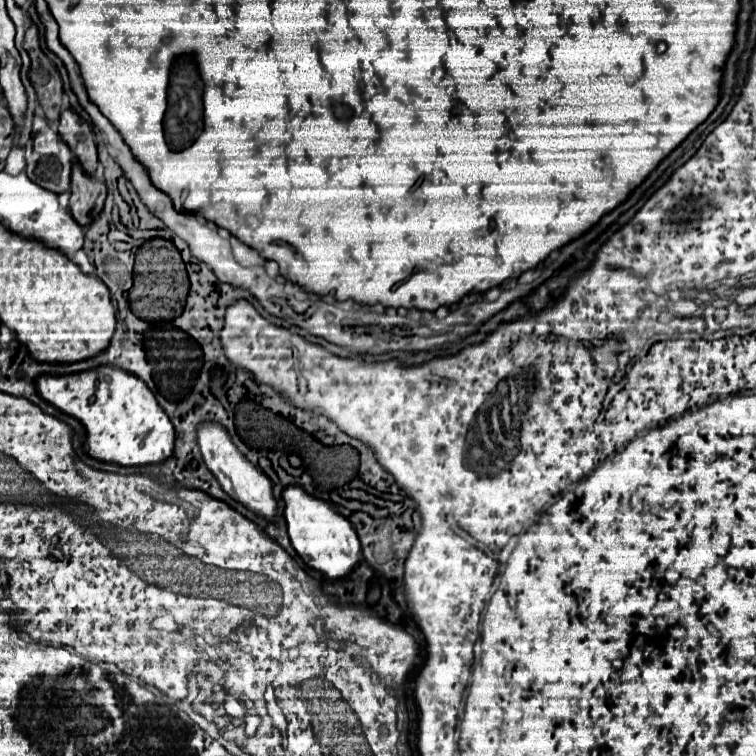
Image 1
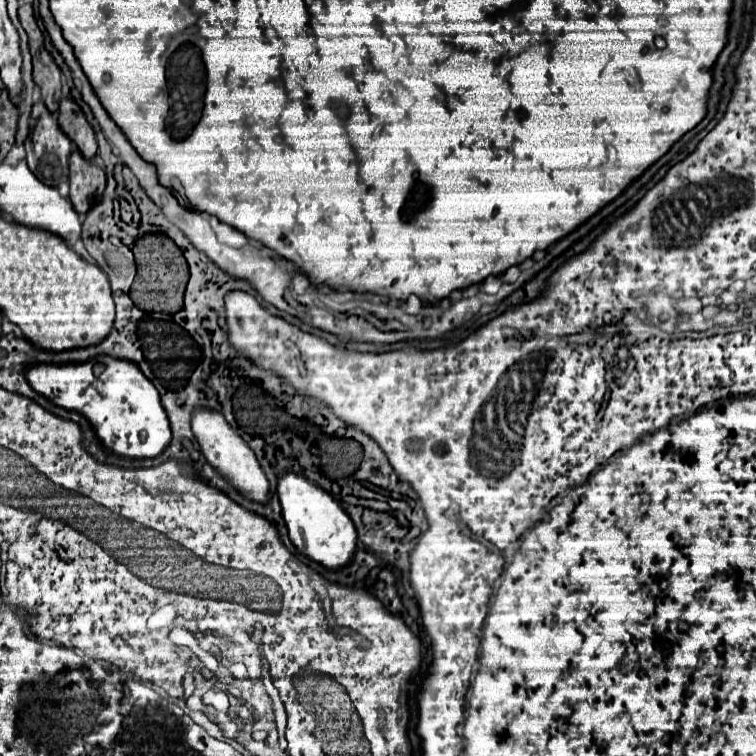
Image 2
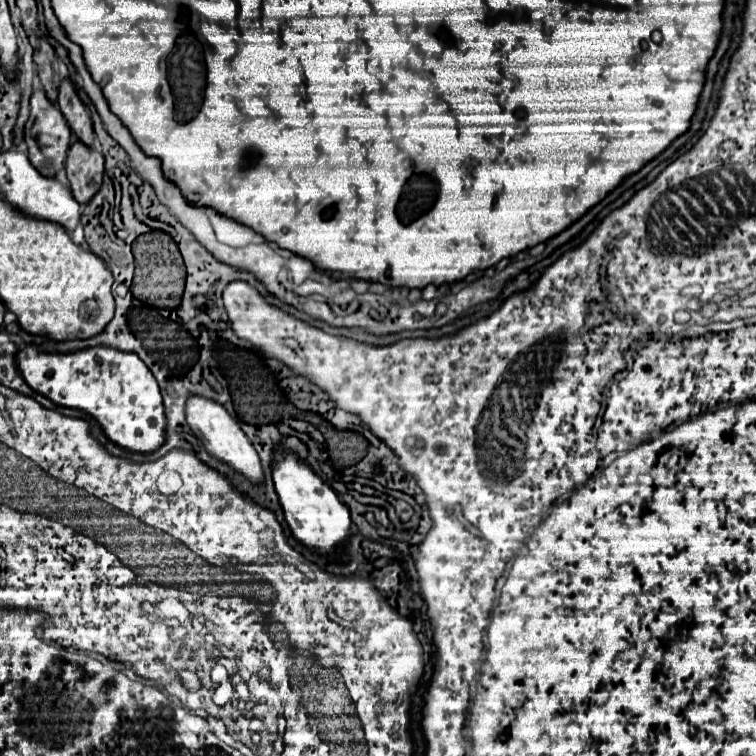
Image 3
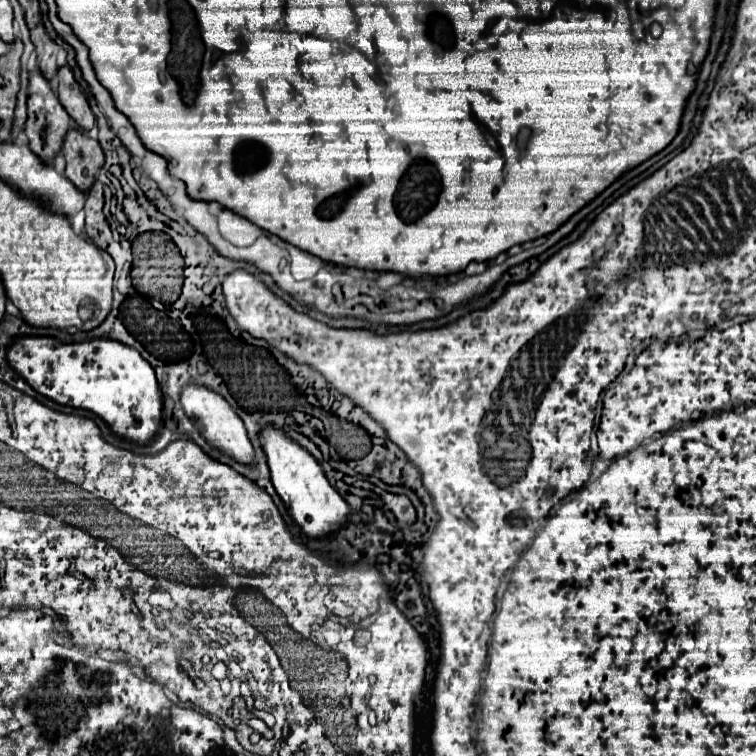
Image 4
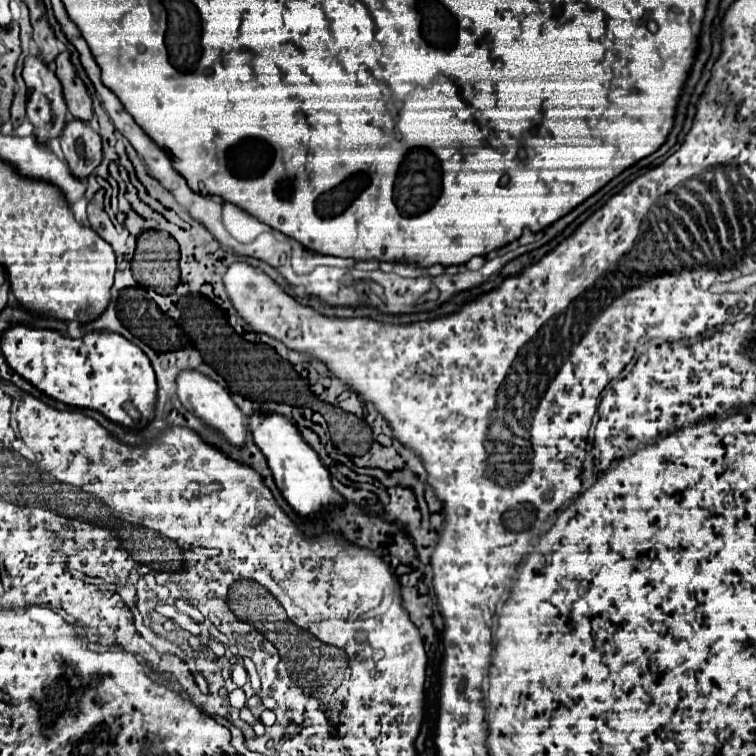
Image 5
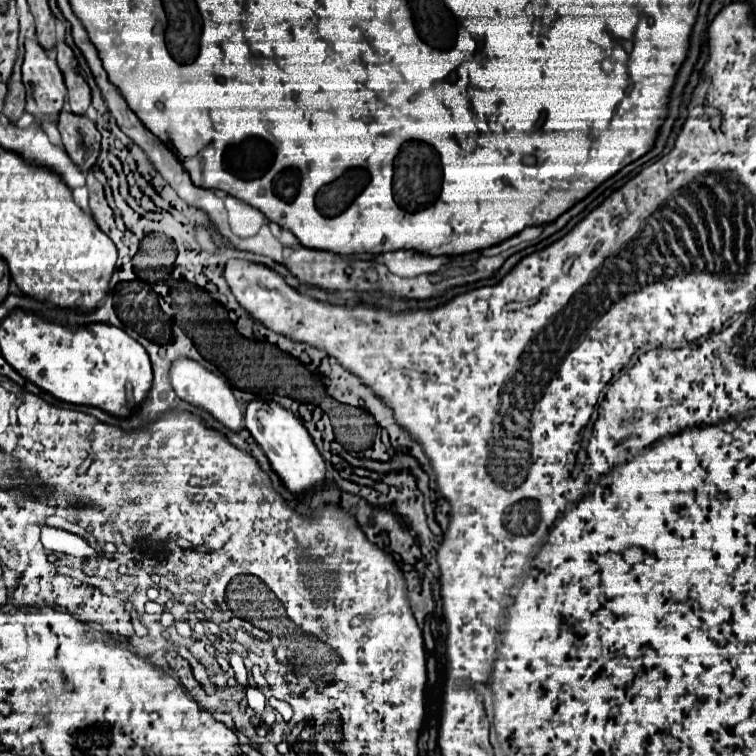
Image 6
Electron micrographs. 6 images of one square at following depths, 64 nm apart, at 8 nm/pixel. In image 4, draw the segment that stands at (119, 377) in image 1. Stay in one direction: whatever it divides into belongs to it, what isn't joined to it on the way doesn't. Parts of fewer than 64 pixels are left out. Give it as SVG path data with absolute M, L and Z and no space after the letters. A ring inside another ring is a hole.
M18 336L8 346L8 364L42 396L48 396L50 400L72 406L72 408L84 408L94 414L98 414L102 420L106 420L110 426L114 426L114 434L134 440L138 444L146 444L152 440L152 436L158 432L158 424L162 420L162 398L156 384L156 374L152 366L142 358L142 354L136 348L130 348L118 340L112 338L92 338L84 342L72 342L64 344L50 336Z

